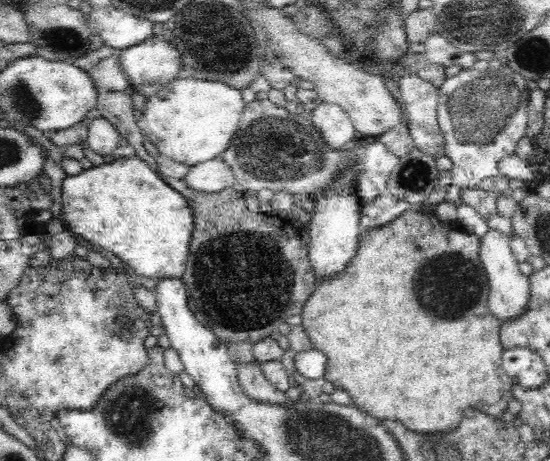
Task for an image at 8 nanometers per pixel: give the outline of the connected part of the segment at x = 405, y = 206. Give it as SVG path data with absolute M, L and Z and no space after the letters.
M389 191L382 193L361 208L359 233L384 226L397 219L404 211L413 208L411 203L397 199Z

